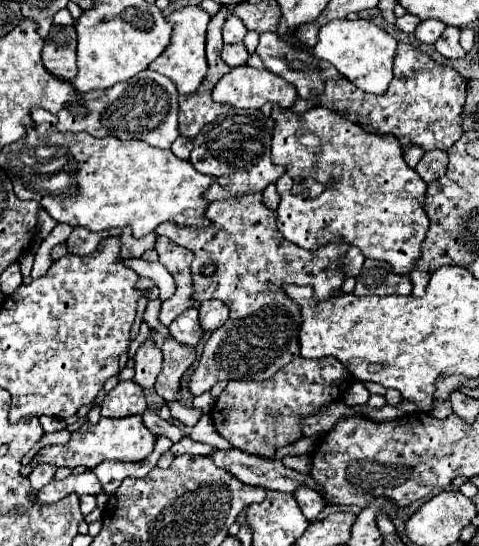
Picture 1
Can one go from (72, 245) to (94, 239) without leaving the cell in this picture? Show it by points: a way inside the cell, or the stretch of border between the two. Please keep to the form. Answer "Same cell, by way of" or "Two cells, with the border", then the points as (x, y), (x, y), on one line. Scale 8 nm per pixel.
Same cell, by way of (79, 247)

